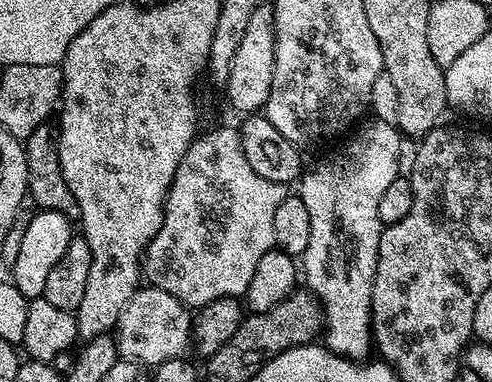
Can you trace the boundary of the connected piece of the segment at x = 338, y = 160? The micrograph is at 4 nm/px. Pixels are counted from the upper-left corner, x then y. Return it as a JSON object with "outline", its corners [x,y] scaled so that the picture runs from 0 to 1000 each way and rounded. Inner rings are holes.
{"outline":[[[770,312],[738,327],[697,372],[693,401],[663,414],[606,474],[606,513],[630,552],[630,636],[614,675],[614,736],[659,812],[657,901],[689,935],[728,948],[738,948],[760,914],[756,733],[776,607],[768,531],[785,490],[817,453],[811,335]]]}

